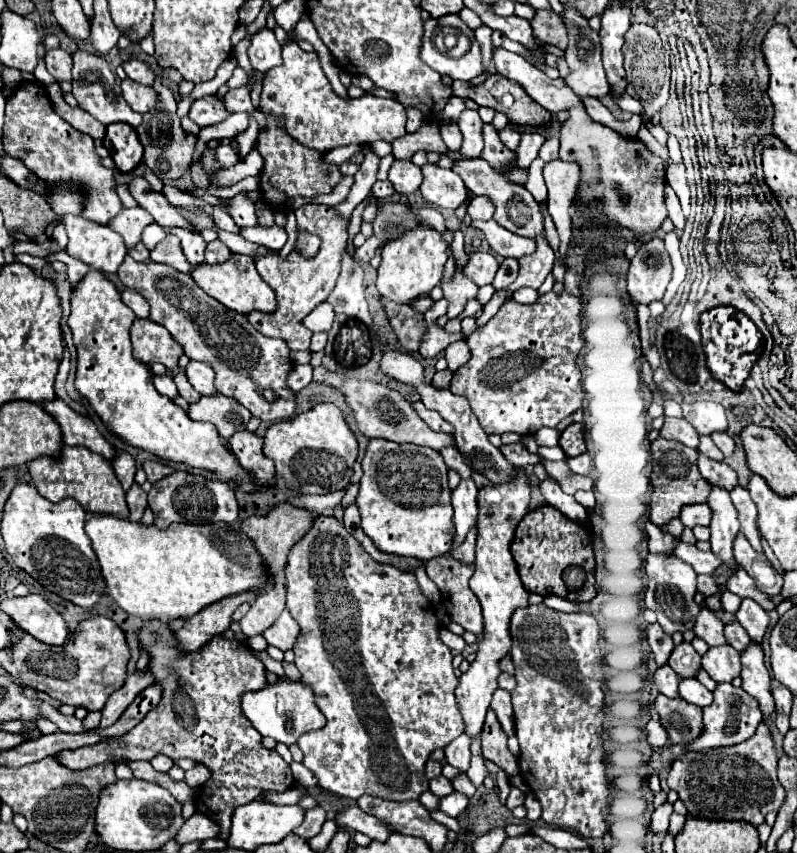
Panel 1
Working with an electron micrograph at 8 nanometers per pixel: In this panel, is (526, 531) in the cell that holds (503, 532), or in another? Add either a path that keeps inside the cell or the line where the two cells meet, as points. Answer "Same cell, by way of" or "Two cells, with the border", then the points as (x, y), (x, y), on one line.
Two cells, with the border (529, 511), (519, 522), (515, 530), (510, 551), (513, 555), (513, 560), (516, 562), (521, 582), (525, 590), (530, 593)

